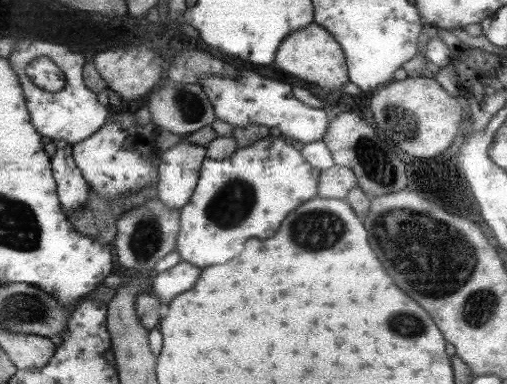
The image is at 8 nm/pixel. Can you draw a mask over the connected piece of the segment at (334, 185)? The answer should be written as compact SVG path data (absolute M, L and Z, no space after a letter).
M337 166L320 173L318 197L323 199L345 199L349 190L358 185L357 178L351 169Z

